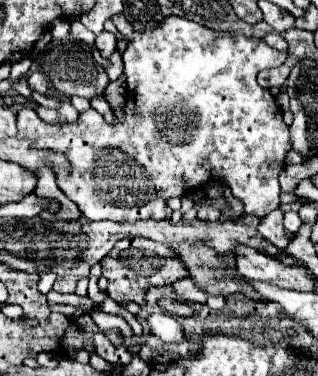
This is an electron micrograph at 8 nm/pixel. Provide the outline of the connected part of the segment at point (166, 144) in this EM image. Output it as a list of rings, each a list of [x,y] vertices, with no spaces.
[[[168,16],[162,20],[160,26],[156,26],[150,32],[138,32],[134,30],[134,26],[126,20],[126,18],[116,18],[114,20],[116,28],[120,34],[124,34],[128,38],[128,48],[124,50],[122,58],[124,58],[124,76],[126,76],[126,104],[122,108],[114,110],[114,122],[108,124],[96,110],[88,110],[82,112],[78,116],[76,122],[72,124],[46,124],[44,120],[38,118],[38,114],[34,112],[34,108],[22,108],[18,112],[18,138],[26,138],[30,140],[30,144],[34,148],[44,148],[50,152],[62,152],[68,162],[70,168],[58,168],[56,174],[56,184],[58,188],[72,200],[78,204],[82,216],[86,220],[114,220],[114,222],[134,222],[134,220],[164,220],[166,218],[166,202],[174,196],[182,196],[194,188],[200,188],[202,182],[208,180],[226,180],[228,188],[232,190],[232,194],[242,200],[244,210],[248,214],[254,214],[258,218],[264,218],[268,212],[276,210],[280,206],[280,184],[278,184],[278,174],[284,168],[284,158],[288,154],[288,150],[292,150],[292,140],[290,140],[290,132],[288,126],[282,120],[282,110],[276,106],[274,96],[270,94],[270,90],[262,88],[256,82],[256,76],[260,70],[276,68],[280,64],[284,64],[288,52],[286,50],[276,50],[272,46],[268,46],[262,38],[250,38],[250,36],[230,36],[226,32],[214,32],[204,28],[202,24],[194,24],[190,20],[178,18],[178,16]]]

